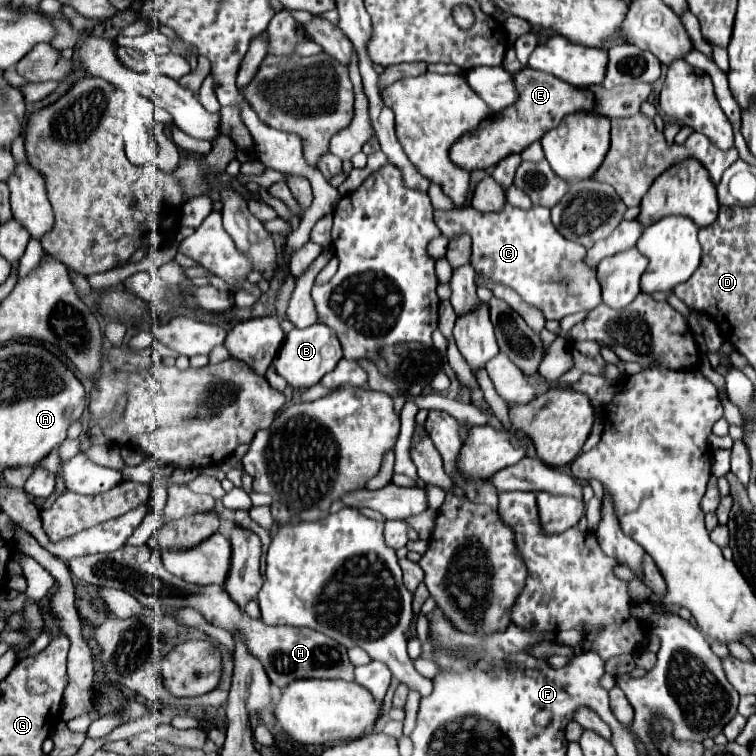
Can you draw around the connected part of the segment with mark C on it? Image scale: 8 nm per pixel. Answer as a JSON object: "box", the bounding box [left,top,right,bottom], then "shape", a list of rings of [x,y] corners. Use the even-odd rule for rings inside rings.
{"box":[434,205,602,321],"shape":[[[506,205],[500,213],[480,213],[472,207],[464,207],[460,211],[434,211],[434,221],[438,229],[452,239],[456,233],[468,233],[472,237],[472,267],[478,273],[484,273],[492,277],[492,281],[500,281],[508,287],[512,287],[526,303],[540,309],[544,317],[560,321],[566,315],[578,313],[578,311],[592,311],[602,303],[600,283],[596,279],[596,267],[586,265],[586,249],[578,243],[572,243],[564,239],[556,227],[550,221],[550,209],[548,207],[532,207],[528,211],[516,209],[512,205]]]}

